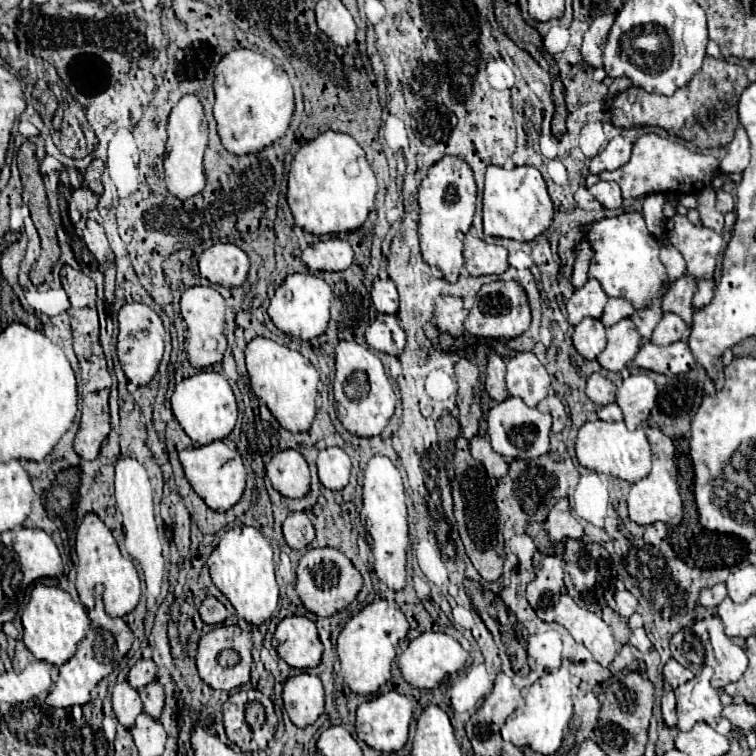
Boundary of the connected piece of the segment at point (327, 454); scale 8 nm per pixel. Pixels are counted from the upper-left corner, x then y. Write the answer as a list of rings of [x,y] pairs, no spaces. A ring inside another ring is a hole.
[[[326,448],[318,456],[318,476],[324,488],[342,490],[350,480],[350,458],[342,448]]]

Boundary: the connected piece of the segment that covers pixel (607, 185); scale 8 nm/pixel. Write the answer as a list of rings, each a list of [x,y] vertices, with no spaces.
[[[598,182],[590,188],[590,194],[604,206],[604,208],[620,208],[622,206],[622,196],[620,196],[620,186],[616,182]]]

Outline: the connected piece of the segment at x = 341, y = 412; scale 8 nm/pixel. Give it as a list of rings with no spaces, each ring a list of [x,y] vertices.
[[[340,342],[336,346],[336,378],[334,378],[334,406],[340,424],[354,436],[378,436],[396,408],[394,388],[384,372],[380,358],[356,342]]]

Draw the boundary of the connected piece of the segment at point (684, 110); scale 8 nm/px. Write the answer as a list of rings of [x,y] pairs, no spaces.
[[[704,58],[702,70],[690,80],[684,90],[678,90],[676,96],[666,100],[660,94],[648,94],[642,88],[630,88],[614,98],[612,104],[612,124],[630,128],[636,124],[660,126],[674,136],[692,140],[698,148],[728,146],[734,138],[738,120],[736,120],[736,100],[742,90],[748,86],[742,66],[728,64],[724,58]]]

